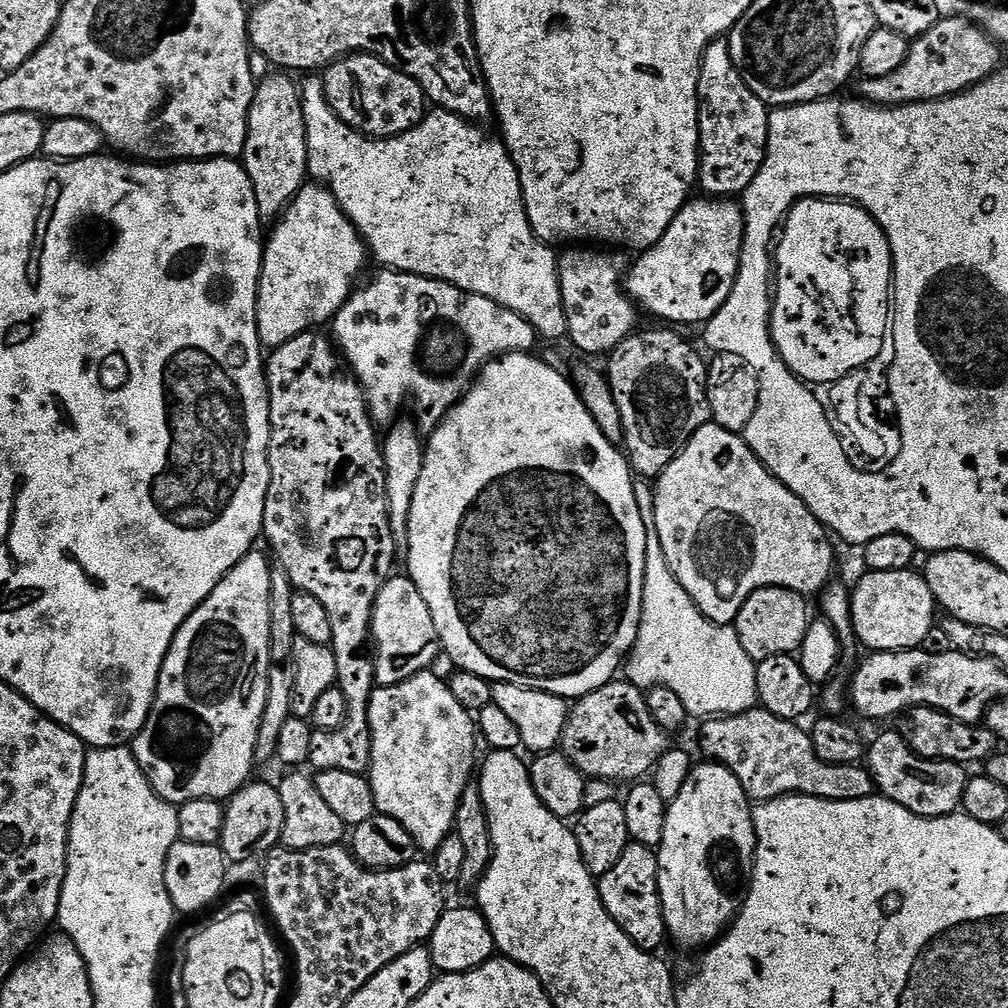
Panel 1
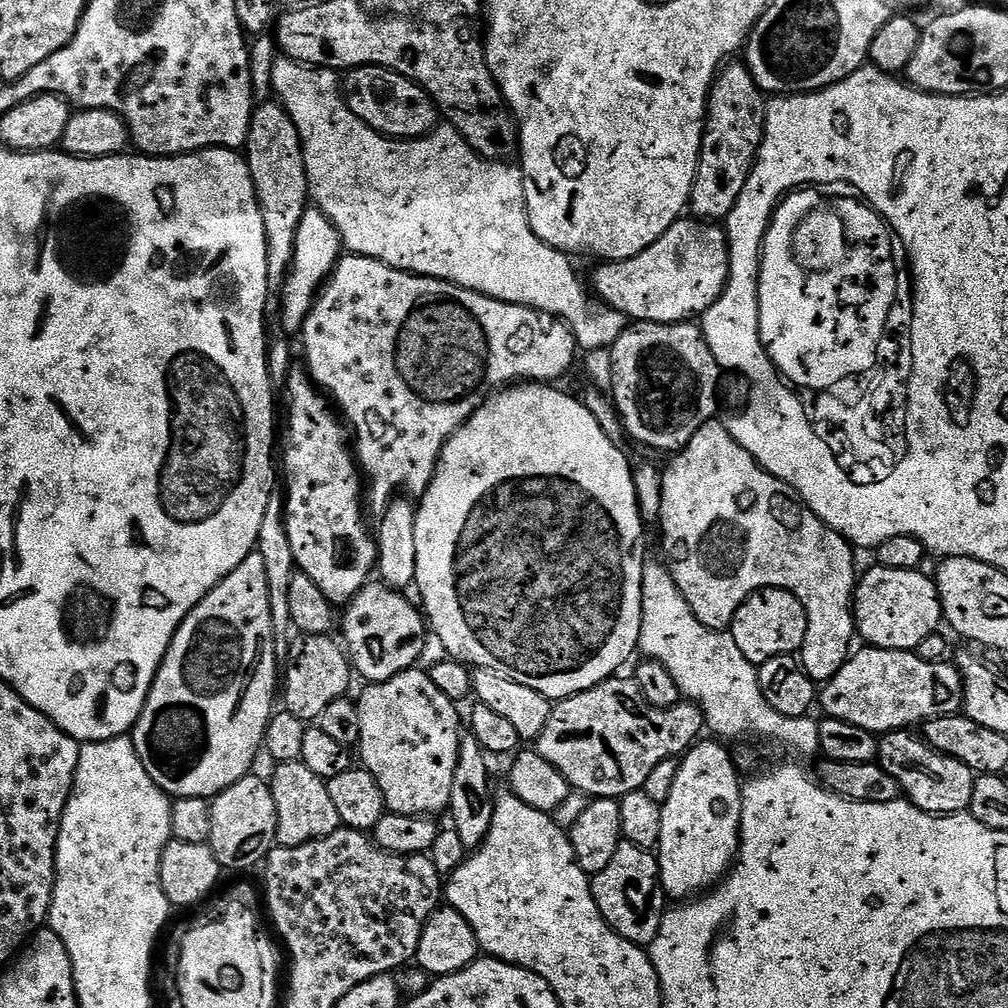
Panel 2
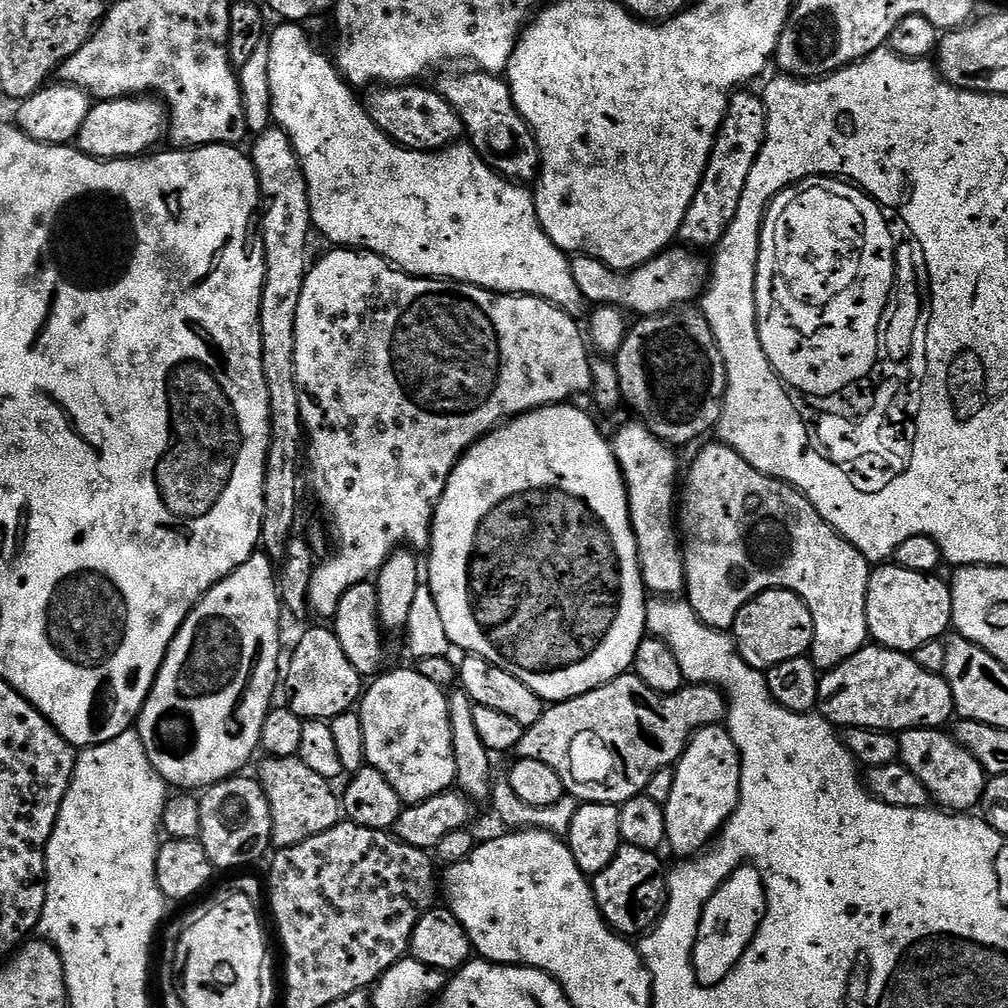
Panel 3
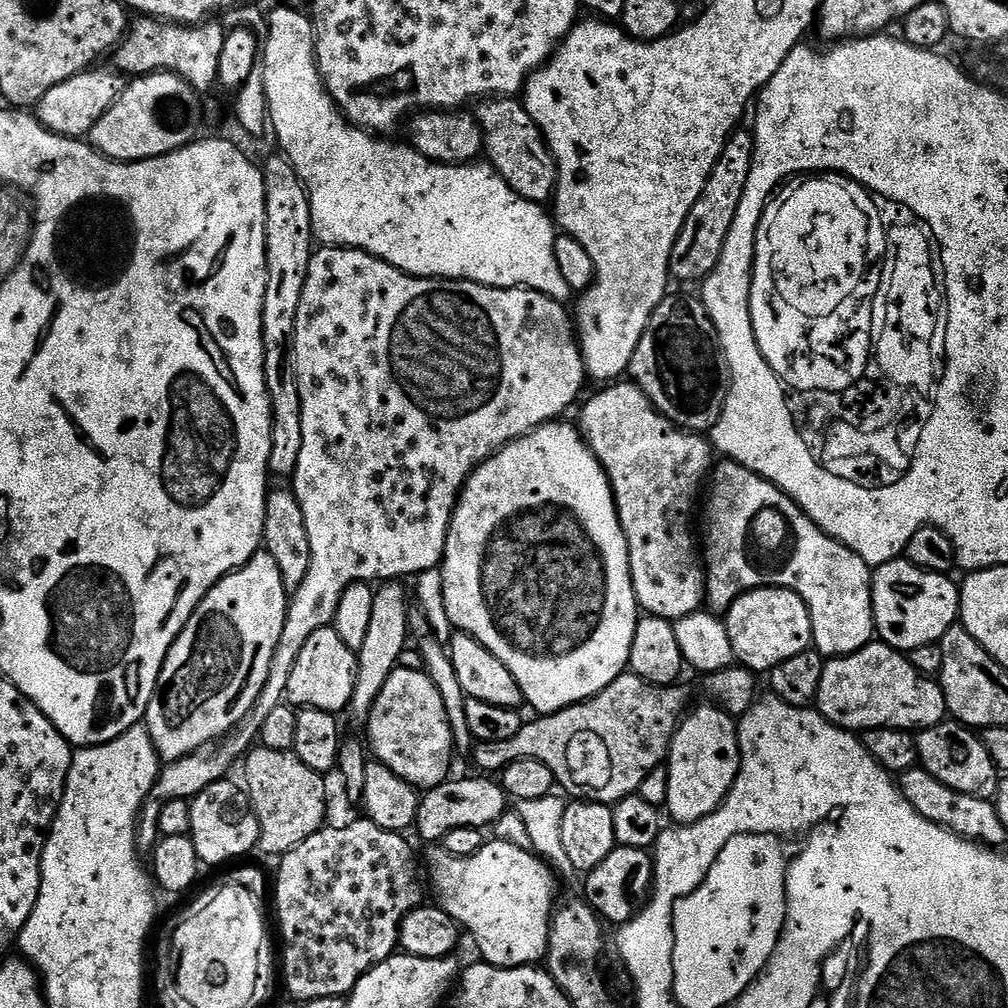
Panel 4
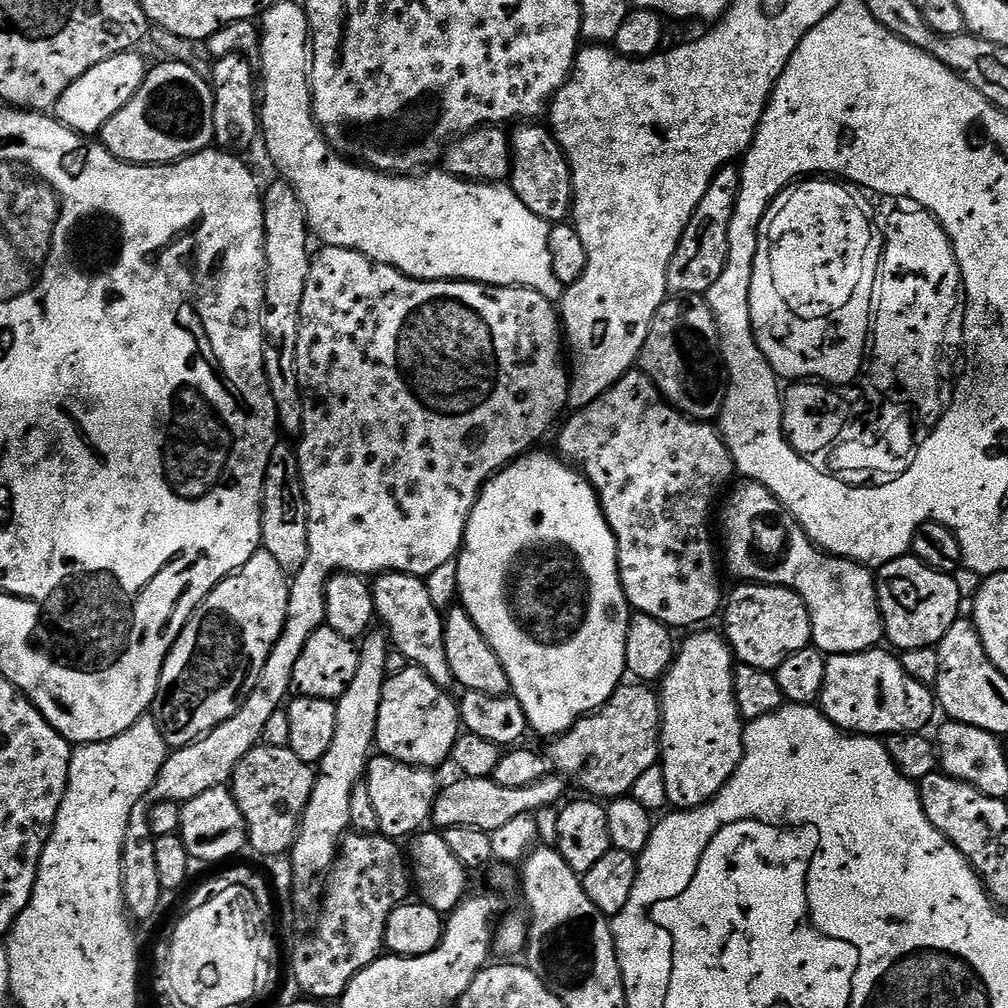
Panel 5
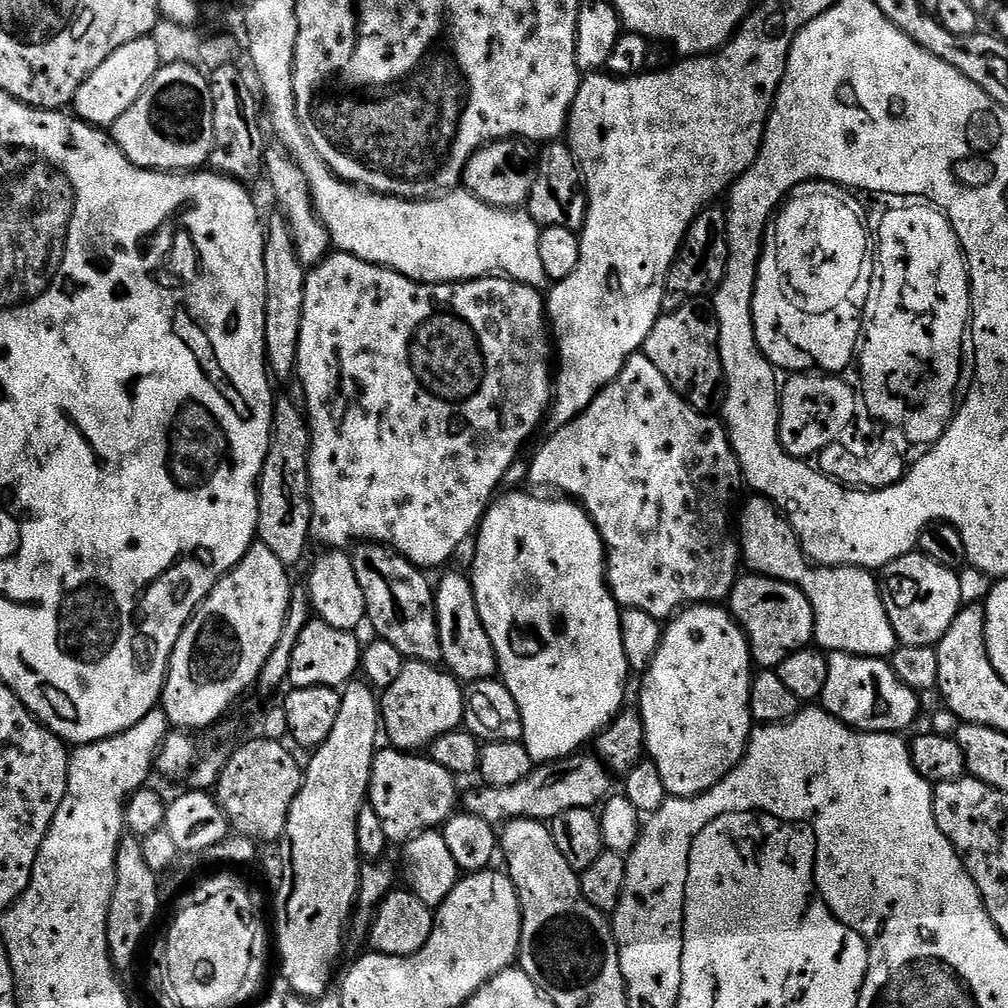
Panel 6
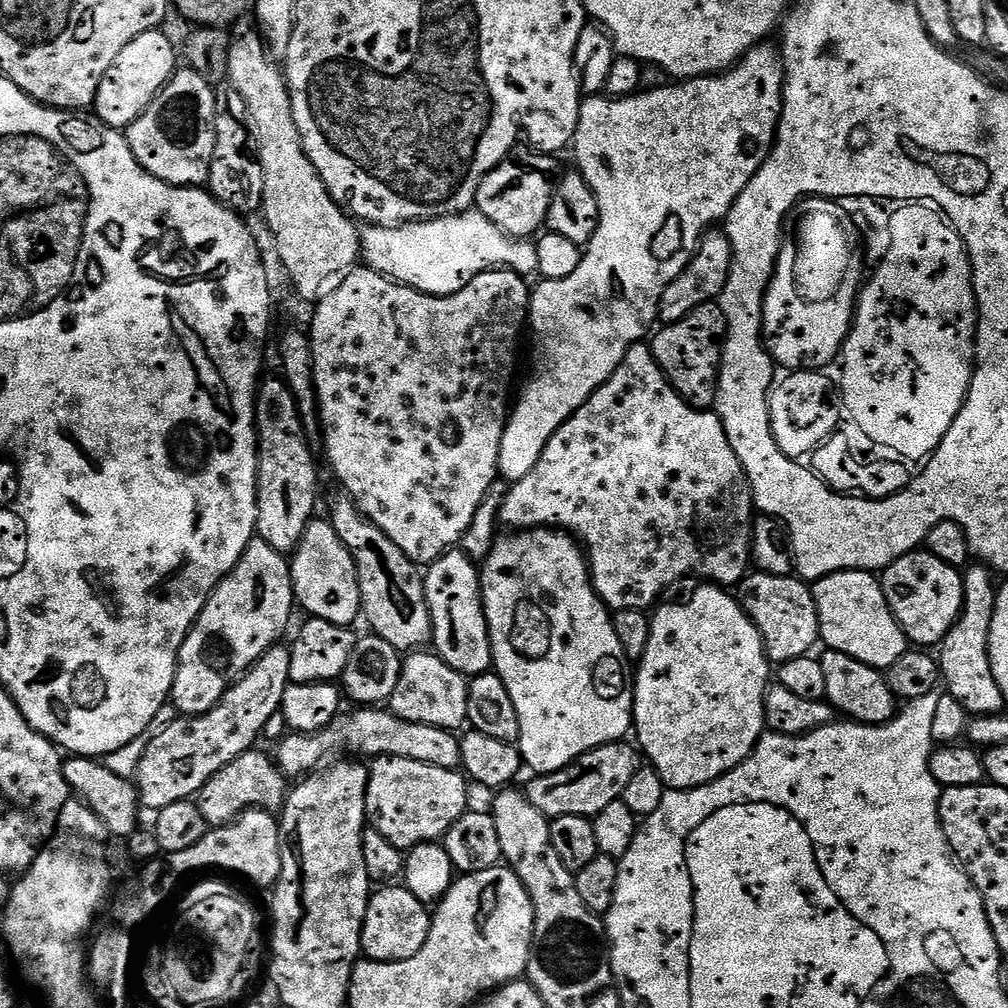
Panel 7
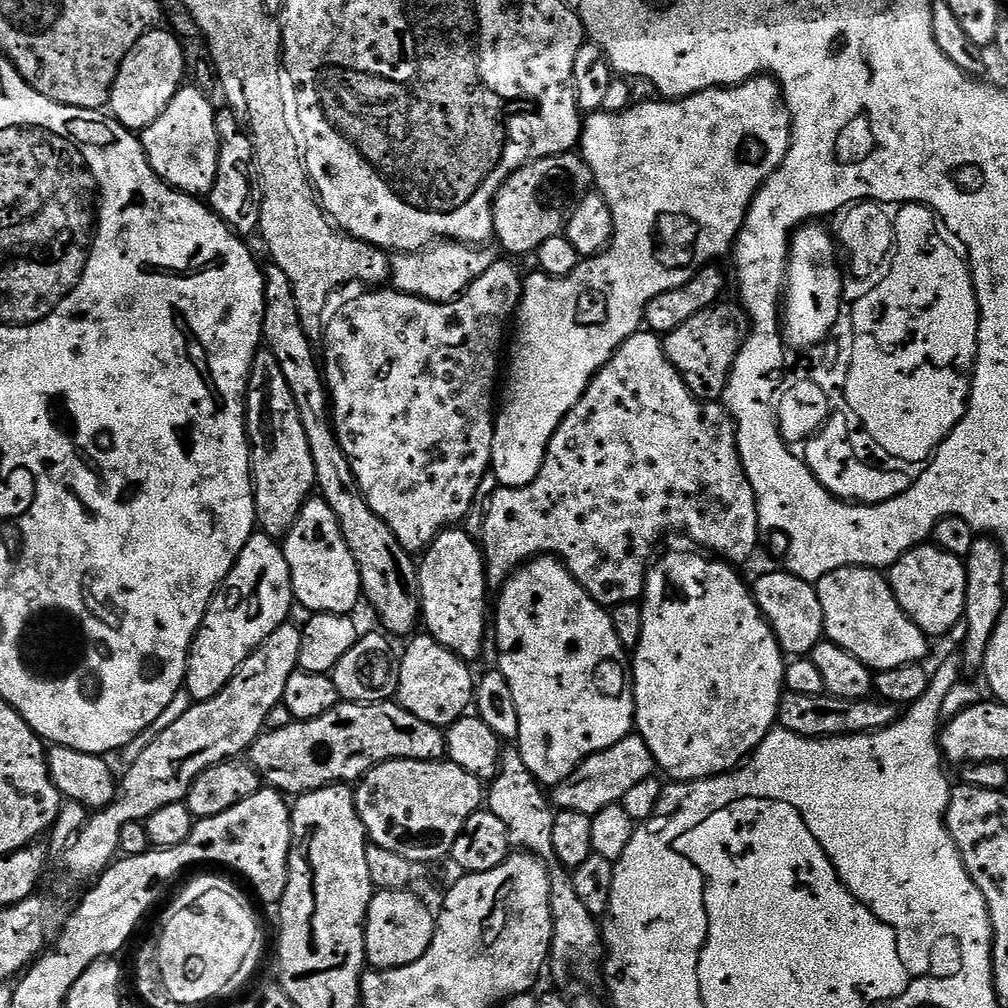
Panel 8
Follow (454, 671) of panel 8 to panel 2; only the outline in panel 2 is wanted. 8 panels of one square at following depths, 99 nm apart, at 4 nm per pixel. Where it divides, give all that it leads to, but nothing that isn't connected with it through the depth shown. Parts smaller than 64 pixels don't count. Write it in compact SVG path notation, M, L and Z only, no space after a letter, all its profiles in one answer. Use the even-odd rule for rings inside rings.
M409 670L398 674L394 678L390 678L381 684L368 684L365 692L358 696L356 709L358 710L358 722L360 723L360 743L358 745L358 760L363 767L374 778L374 782L378 782L378 790L382 790L384 795L384 807L388 812L394 814L402 814L403 816L426 816L435 817L435 812L444 812L447 809L451 798L451 790L454 787L454 772L458 767L460 737L462 729L460 729L460 716L456 713L457 705L450 698L446 698L446 694L442 694L442 690L438 690L438 686L434 686L434 682L430 679L427 671Z

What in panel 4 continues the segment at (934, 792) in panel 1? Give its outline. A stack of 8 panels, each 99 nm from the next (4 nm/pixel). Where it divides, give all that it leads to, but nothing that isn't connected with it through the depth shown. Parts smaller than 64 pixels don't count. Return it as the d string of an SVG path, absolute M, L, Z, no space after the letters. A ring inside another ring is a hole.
M959 722L935 724L919 729L915 733L915 740L919 767L934 774L938 782L950 786L950 790L958 790L962 794L977 796L983 800L992 800L995 797L1000 789L1001 773L990 758L983 739L971 727Z

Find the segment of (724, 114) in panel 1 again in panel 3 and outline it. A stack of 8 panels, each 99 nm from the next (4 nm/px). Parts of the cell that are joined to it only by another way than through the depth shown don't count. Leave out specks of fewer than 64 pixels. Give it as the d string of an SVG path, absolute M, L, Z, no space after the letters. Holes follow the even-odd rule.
M737 90L729 98L702 182L690 202L690 210L686 210L678 240L689 249L715 249L719 245L730 222L734 222L734 214L738 214L738 202L742 198L742 190L746 190L746 178L750 178L750 170L754 170L754 162L764 145L768 112L764 109L763 99L748 91L752 90Z

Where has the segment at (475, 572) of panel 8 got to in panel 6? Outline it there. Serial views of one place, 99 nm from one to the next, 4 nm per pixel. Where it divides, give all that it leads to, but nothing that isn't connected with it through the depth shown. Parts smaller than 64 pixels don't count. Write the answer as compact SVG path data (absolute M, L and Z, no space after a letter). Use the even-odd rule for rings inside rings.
M452 570L434 588L436 598L436 621L440 627L443 667L461 682L490 680L497 675L496 651L482 626L478 606L474 598L471 579L463 571Z

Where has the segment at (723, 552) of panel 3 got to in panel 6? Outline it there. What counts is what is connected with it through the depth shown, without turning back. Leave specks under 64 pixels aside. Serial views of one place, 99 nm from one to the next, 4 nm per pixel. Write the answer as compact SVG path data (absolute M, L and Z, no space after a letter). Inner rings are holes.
M756 494L753 500L744 508L744 513L738 516L738 539L742 549L742 560L748 564L753 573L769 576L775 580L794 582L803 590L810 602L816 623L815 643L828 652L849 652L852 656L875 656L877 658L891 657L898 647L894 634L894 626L890 626L890 618L886 614L886 606L880 597L880 586L877 577L871 571L847 566L817 566L804 554L804 547L796 531L792 529L787 519L763 496Z

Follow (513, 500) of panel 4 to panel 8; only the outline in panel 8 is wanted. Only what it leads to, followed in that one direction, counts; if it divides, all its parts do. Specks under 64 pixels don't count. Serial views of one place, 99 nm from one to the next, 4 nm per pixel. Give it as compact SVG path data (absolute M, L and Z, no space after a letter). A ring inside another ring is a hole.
M537 556L526 564L521 564L499 589L500 597L494 600L494 632L496 628L496 648L500 651L500 664L498 671L510 682L510 694L514 694L514 706L518 706L518 726L520 738L518 747L526 766L530 766L530 774L536 777L544 786L555 786L564 781L576 765L592 756L595 752L606 750L622 738L630 735L636 719L636 697L632 694L632 682L630 679L630 656L618 642L618 634L614 634L614 622L609 609L598 603L581 584L570 574L570 570L564 565L563 560L557 560L554 556Z

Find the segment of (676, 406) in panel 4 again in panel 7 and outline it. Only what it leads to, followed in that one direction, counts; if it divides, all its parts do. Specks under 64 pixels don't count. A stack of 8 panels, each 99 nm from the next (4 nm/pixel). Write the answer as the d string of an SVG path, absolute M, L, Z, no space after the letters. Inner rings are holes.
M709 302L698 306L686 318L682 318L673 324L664 324L661 332L650 340L650 347L658 366L666 374L666 378L672 383L672 388L692 408L708 410L716 403L716 391L720 389L720 353L728 323L722 314L719 303Z

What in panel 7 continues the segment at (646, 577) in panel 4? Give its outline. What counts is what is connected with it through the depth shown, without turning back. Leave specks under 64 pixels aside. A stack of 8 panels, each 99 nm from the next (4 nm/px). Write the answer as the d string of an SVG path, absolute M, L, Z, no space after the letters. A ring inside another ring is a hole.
M641 342L628 349L624 355L624 361L616 367L612 377L550 437L534 470L530 470L530 474L526 474L526 478L515 481L509 487L501 504L499 523L503 527L505 524L508 527L505 529L508 530L555 528L571 534L586 549L586 559L592 573L592 586L609 609L648 610L661 599L659 596L671 584L678 583L683 576L701 576L699 578L701 581L721 586L739 585L740 581L749 575L750 565L753 563L752 525L754 515L752 516L752 512L754 513L754 501L748 475L742 462L738 462L738 454L734 454L734 450L726 438L726 430L722 426L720 417L716 415L715 411L690 407L672 388L672 383L658 366L651 347L647 343Z

